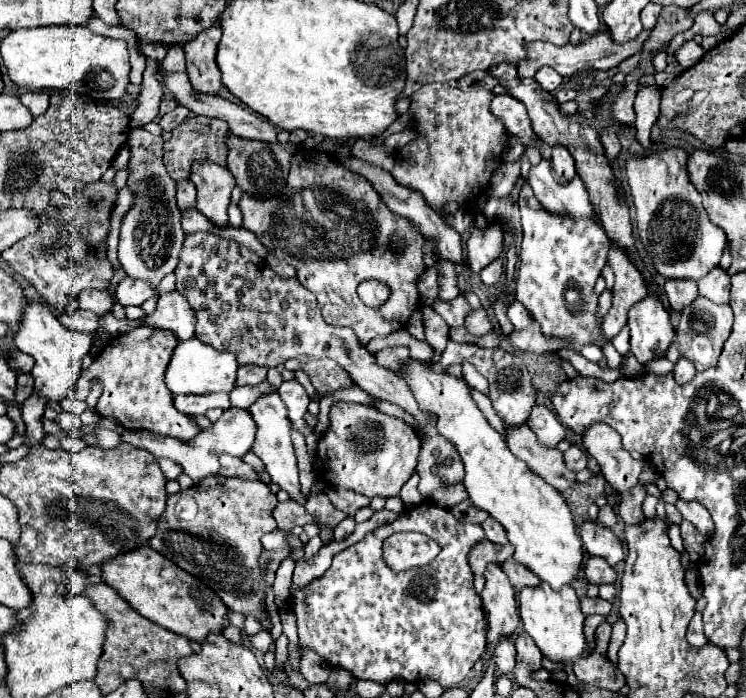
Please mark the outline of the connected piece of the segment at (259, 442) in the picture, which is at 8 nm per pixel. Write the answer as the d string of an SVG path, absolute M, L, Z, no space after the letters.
M273 392L269 396L261 396L257 402L253 402L247 412L255 420L257 432L255 432L255 442L251 450L259 456L259 460L265 464L267 474L271 476L271 482L279 484L283 490L289 492L289 496L301 504L305 504L305 498L299 492L299 472L297 472L297 458L293 454L293 444L291 444L291 428L289 428L289 414L287 406L281 402L279 394Z

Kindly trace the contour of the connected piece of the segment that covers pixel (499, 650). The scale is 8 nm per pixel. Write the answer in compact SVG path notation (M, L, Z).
M501 640L495 650L495 662L497 662L497 668L503 672L503 674L509 674L513 672L515 668L515 646L511 640Z

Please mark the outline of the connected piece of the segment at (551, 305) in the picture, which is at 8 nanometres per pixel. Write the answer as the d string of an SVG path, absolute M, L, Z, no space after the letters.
M527 182L519 194L519 208L523 222L523 242L515 298L529 310L533 320L541 324L545 336L561 338L577 352L587 344L605 342L605 336L599 334L599 324L595 322L599 296L593 292L593 282L601 276L607 250L611 246L603 228L585 216L573 218L543 210Z

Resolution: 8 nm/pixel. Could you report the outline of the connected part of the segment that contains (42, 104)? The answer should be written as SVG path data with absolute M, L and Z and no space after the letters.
M43 91L29 92L21 96L21 102L29 108L29 112L33 116L41 116L47 110L47 106L49 106L49 95Z

